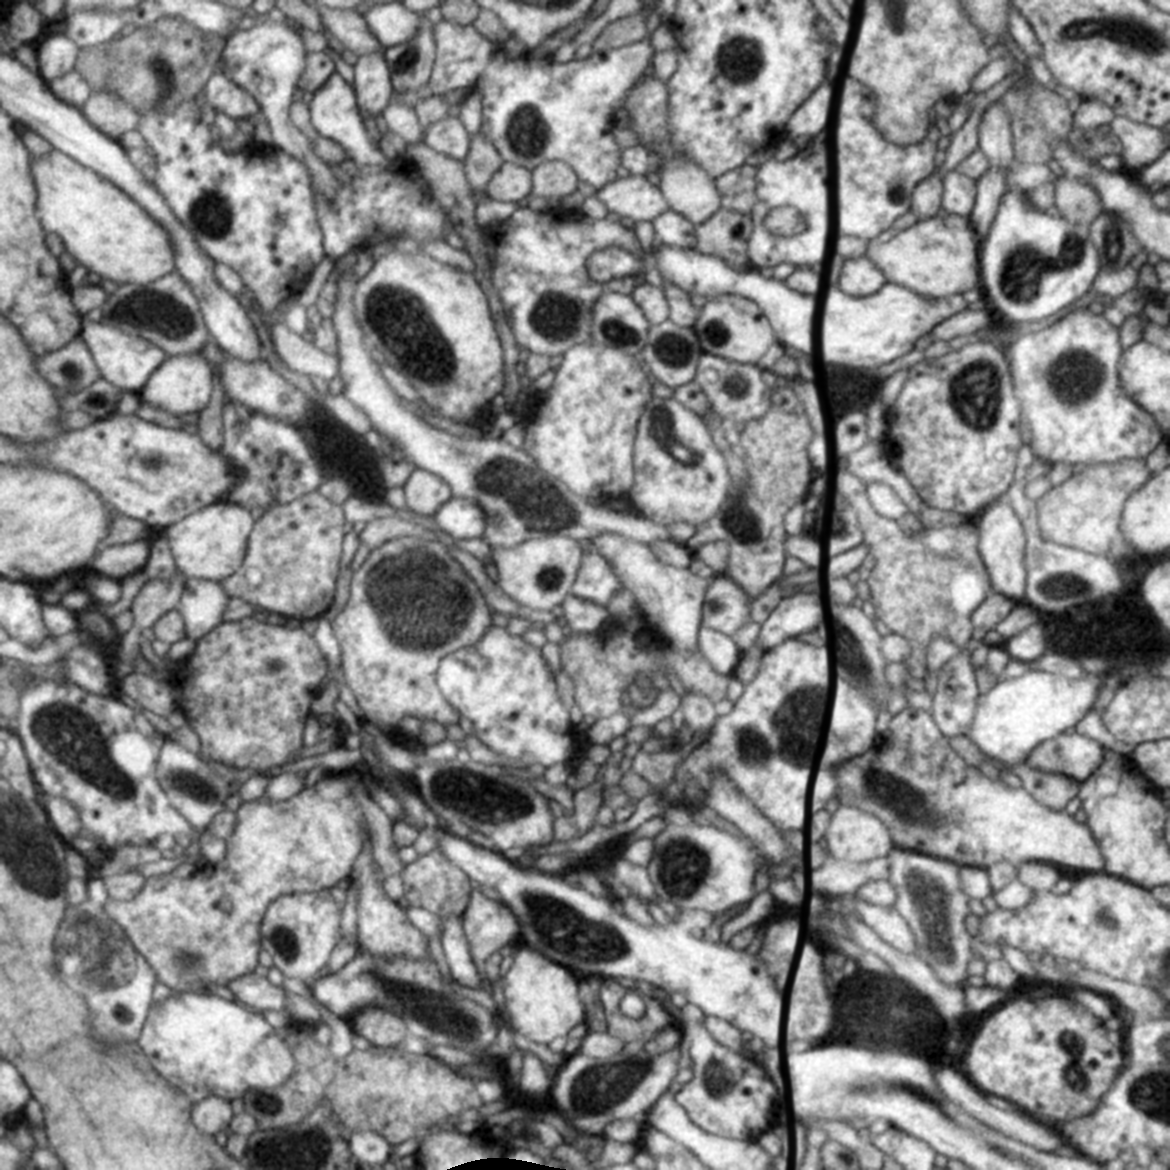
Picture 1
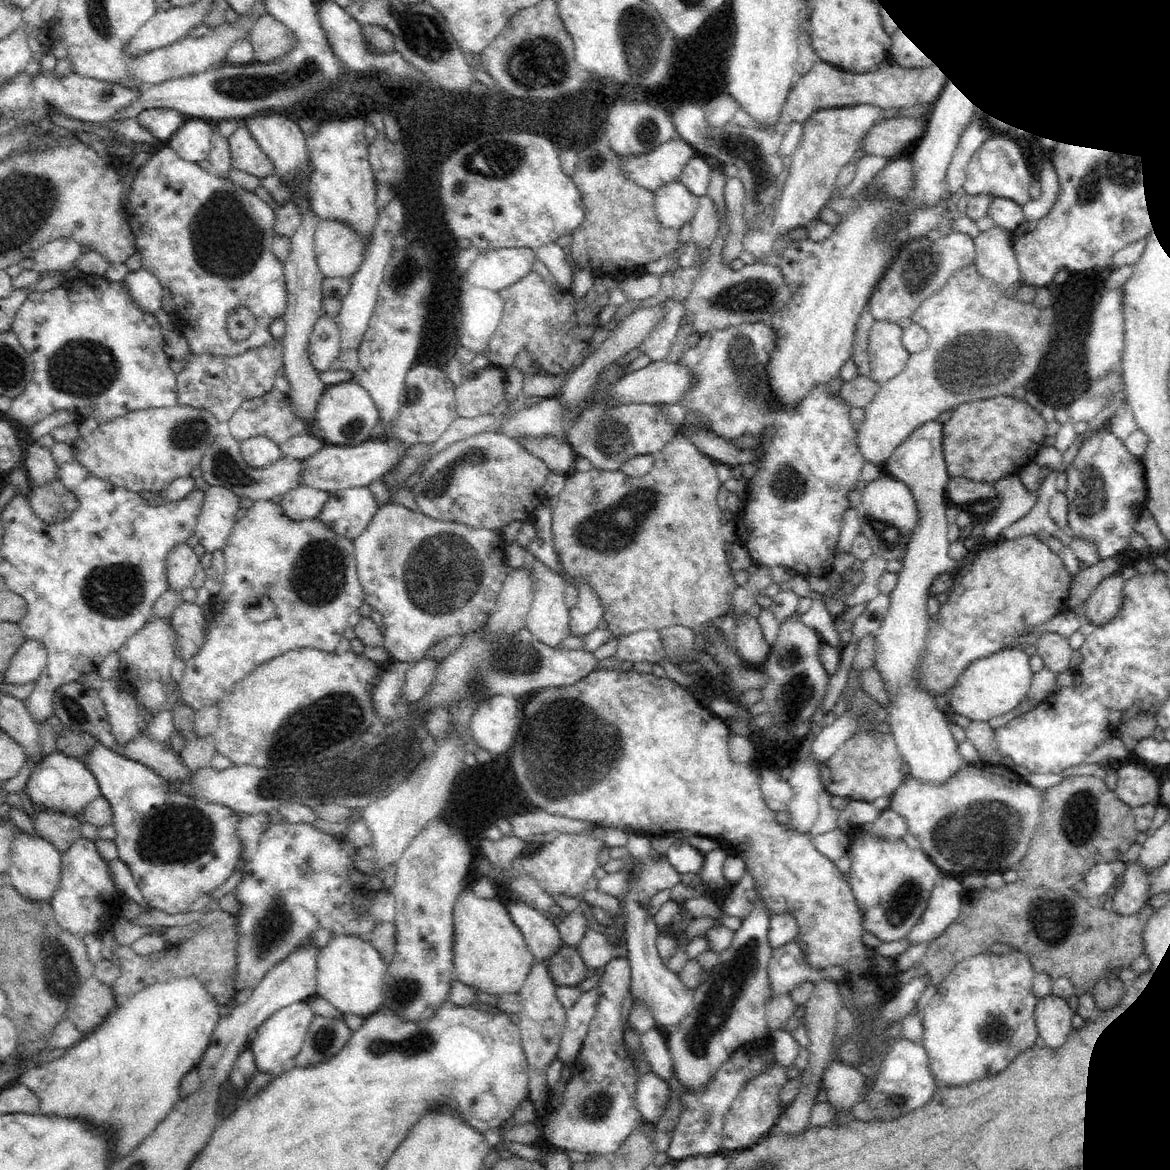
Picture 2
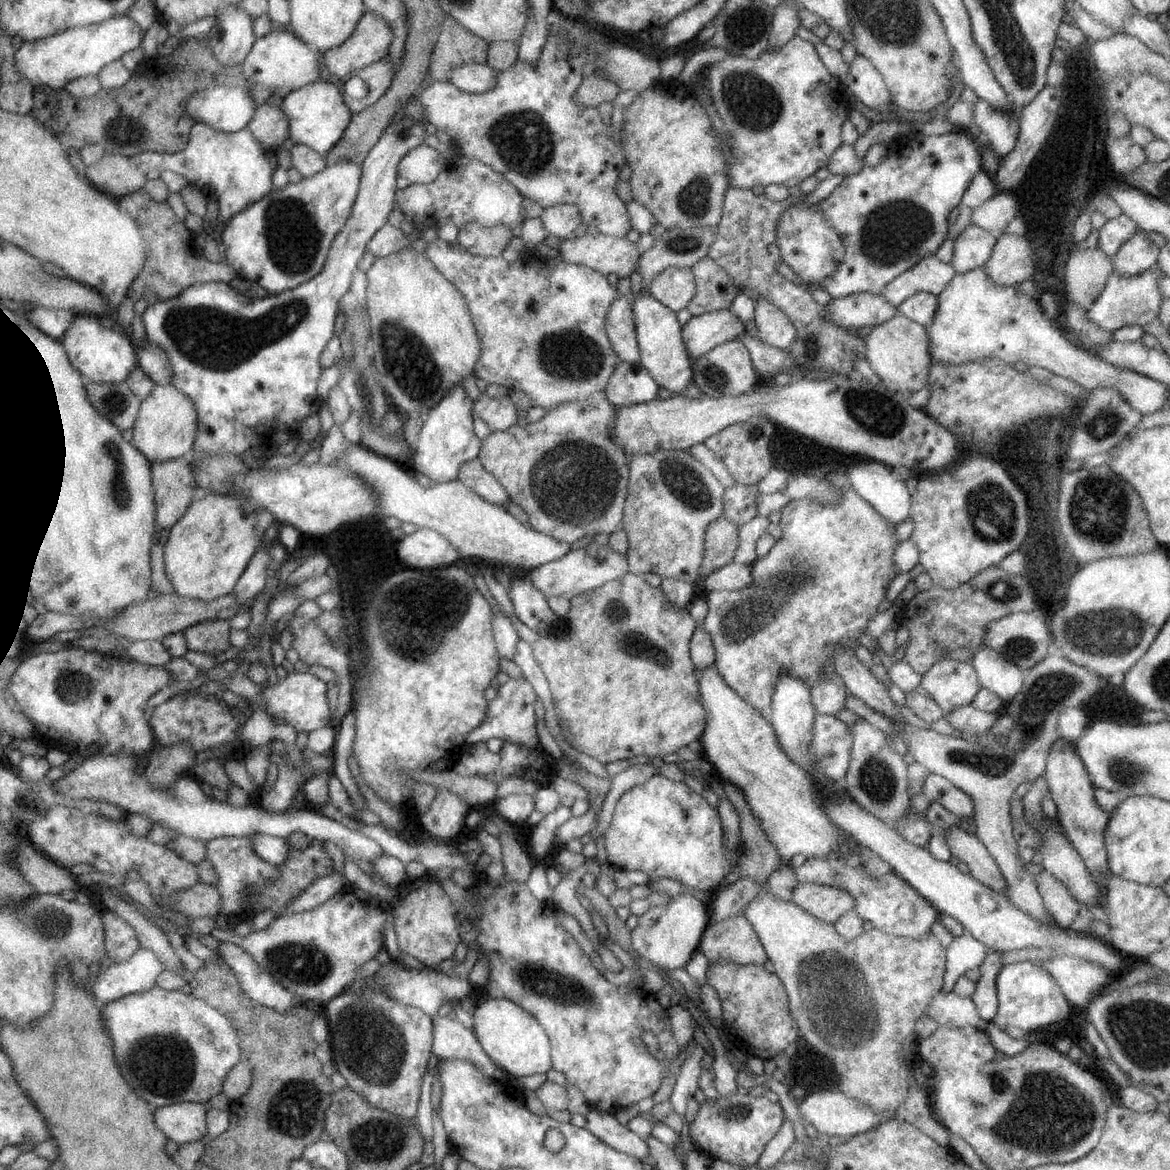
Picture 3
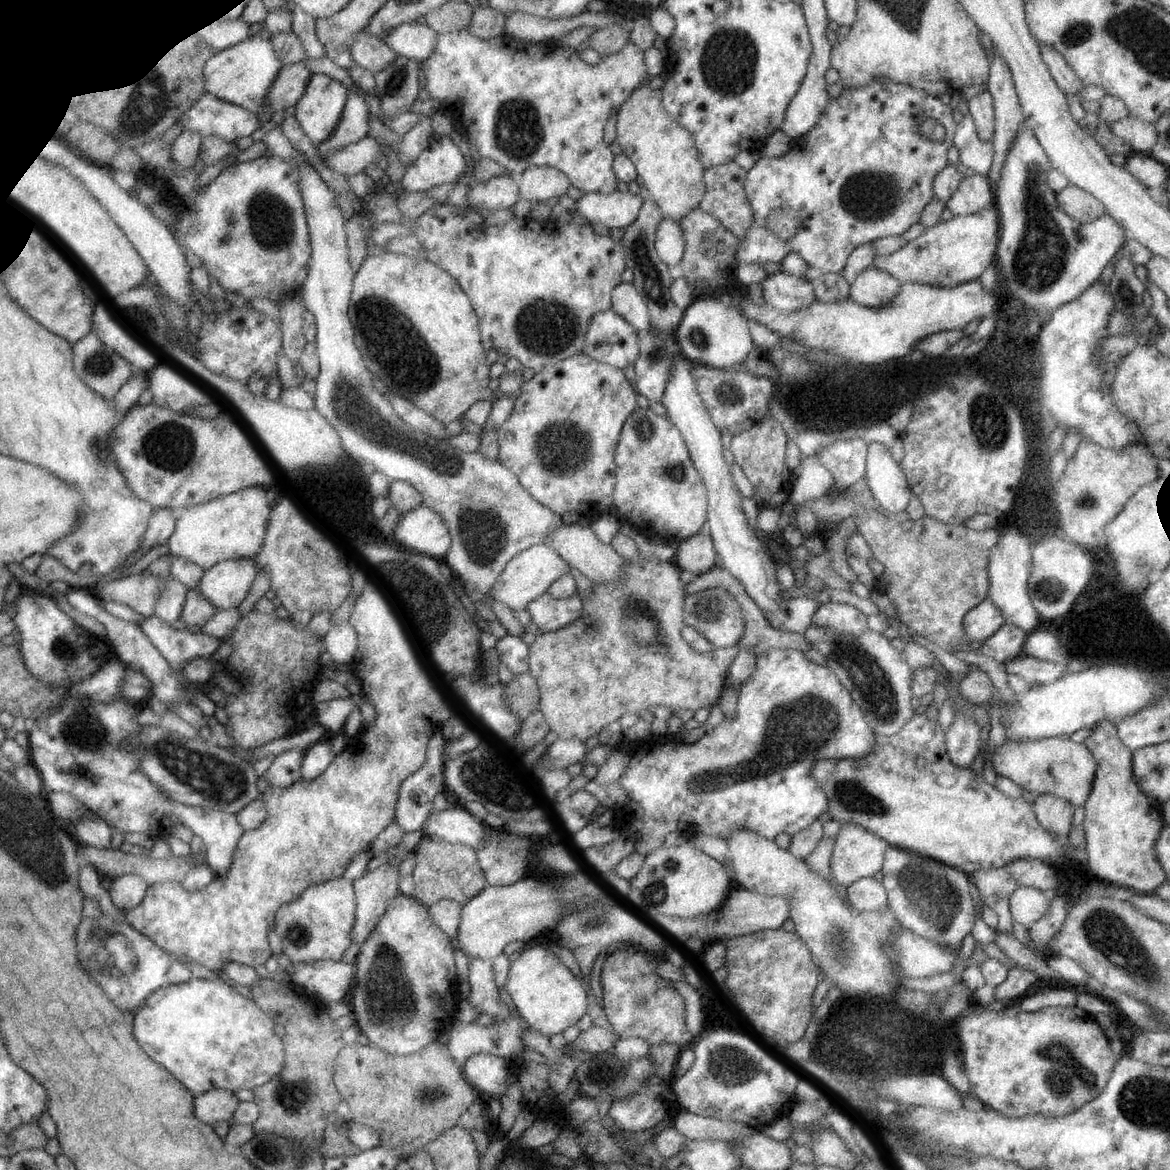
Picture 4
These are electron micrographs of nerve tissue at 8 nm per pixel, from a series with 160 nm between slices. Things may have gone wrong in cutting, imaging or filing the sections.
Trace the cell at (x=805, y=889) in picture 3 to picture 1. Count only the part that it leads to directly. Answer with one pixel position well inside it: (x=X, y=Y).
(x=854, y=836)

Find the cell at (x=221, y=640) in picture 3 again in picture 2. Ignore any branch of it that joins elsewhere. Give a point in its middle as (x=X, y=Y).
(x=567, y=967)

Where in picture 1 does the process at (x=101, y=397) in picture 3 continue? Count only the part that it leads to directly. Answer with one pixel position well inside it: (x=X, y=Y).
(x=73, y=368)

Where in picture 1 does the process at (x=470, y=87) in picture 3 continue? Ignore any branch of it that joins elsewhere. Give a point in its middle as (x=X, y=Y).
(x=394, y=24)

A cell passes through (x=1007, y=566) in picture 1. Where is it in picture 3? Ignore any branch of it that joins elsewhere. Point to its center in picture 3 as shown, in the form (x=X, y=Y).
(x=1002, y=676)

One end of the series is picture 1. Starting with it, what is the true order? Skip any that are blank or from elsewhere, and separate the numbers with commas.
1, 4, 2, 3

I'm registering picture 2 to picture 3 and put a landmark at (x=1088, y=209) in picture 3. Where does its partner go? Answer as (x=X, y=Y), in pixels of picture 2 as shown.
(x=218, y=37)

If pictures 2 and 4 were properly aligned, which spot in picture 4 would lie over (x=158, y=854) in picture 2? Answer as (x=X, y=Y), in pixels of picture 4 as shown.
(x=253, y=206)

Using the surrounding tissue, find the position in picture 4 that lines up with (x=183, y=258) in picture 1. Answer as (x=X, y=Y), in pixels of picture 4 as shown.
(x=167, y=272)

